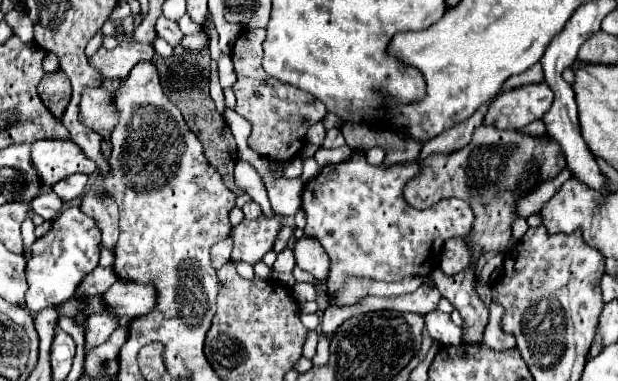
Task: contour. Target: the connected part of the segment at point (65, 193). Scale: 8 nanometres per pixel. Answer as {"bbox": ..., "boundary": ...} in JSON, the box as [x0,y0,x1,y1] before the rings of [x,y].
{"bbox":[52,173,88,203],"boundary":[[[76,173],[76,175],[70,175],[70,177],[62,179],[60,183],[56,183],[56,185],[52,187],[52,191],[66,203],[66,201],[72,201],[72,199],[76,199],[76,197],[80,197],[80,195],[84,193],[86,181],[88,181],[86,175]]]}

